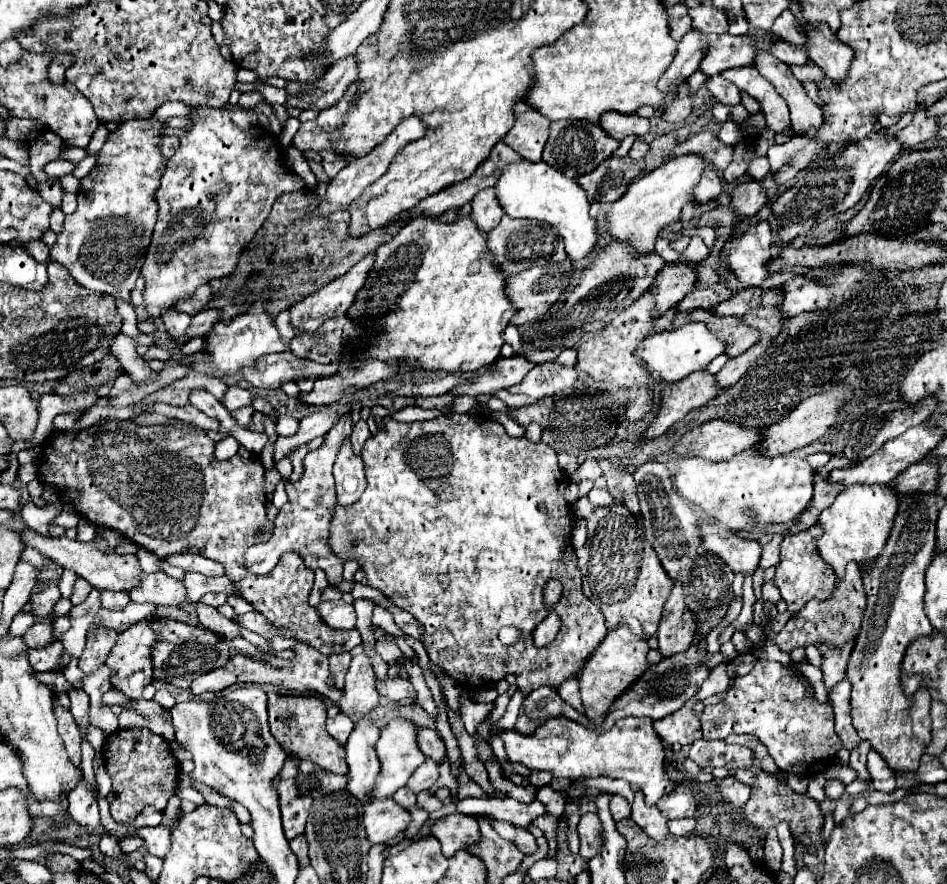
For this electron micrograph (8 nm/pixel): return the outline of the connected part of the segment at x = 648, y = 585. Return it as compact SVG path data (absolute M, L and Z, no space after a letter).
M586 497L574 503L574 513L586 521L588 529L586 545L576 549L576 563L582 571L584 595L598 605L612 627L618 625L622 617L632 615L642 623L644 639L654 637L662 619L666 597L674 583L666 571L662 571L660 559L646 541L642 525L624 505L612 503L608 507L596 507Z

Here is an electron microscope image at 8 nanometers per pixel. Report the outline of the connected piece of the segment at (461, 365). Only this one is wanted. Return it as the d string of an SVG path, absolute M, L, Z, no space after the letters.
M418 215L402 227L392 241L376 249L374 269L354 305L348 309L348 315L368 327L370 333L380 335L368 345L370 351L366 351L362 359L374 357L381 361L402 361L412 369L470 373L492 365L500 357L504 345L502 331L510 323L514 311L510 299L506 299L506 273L494 265L488 249L488 235L478 229L472 217L464 215L454 223L440 223L438 219Z

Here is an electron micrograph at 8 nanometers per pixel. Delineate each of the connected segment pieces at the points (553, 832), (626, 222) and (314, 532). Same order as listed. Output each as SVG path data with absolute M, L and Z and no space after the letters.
M544 813L537 817L533 822L532 825L539 828L543 831L545 838L548 841L549 851L548 857L552 858L556 854L558 843L557 839L557 829L558 823L561 817L549 815Z
M688 153L688 155L680 155L680 157L666 161L652 173L644 173L634 183L630 183L628 191L618 201L614 201L612 209L606 215L608 231L616 239L634 241L638 253L652 251L660 229L680 221L682 209L686 203L690 203L694 195L694 187L700 181L706 167L708 167L708 161L702 155Z
M346 413L338 419L338 423L324 435L324 445L316 451L310 451L304 459L304 473L298 483L286 483L288 503L278 511L274 521L274 535L268 543L256 543L246 551L246 567L252 573L268 573L286 551L298 553L310 569L326 571L330 583L342 581L342 561L334 557L328 547L328 527L332 519L332 509L336 505L336 491L334 491L334 477L332 465L338 453L338 445L350 435L352 431L352 417Z

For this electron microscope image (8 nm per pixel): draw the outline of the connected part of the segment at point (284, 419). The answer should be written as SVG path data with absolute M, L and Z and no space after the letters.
M280 416L275 425L277 436L289 437L296 433L299 427L299 420L290 416Z

